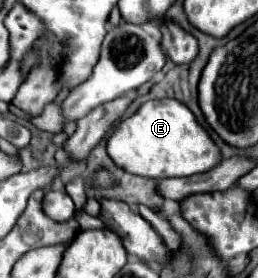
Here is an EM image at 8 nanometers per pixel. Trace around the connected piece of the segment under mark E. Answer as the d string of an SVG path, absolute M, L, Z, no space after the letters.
M176 99L146 101L132 117L124 119L106 143L112 161L128 173L168 179L188 177L214 169L222 161L222 153L210 133L198 123L196 115Z

